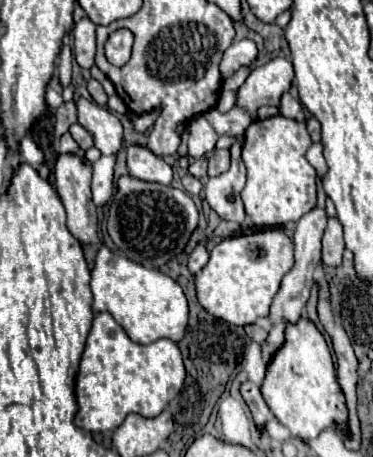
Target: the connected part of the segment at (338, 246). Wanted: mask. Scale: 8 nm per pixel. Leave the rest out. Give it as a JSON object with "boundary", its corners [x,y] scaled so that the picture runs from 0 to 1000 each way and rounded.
{"boundary":[[[901,475],[879,479],[869,519],[863,519],[863,571],[869,580],[912,580],[922,554],[922,501]]]}

